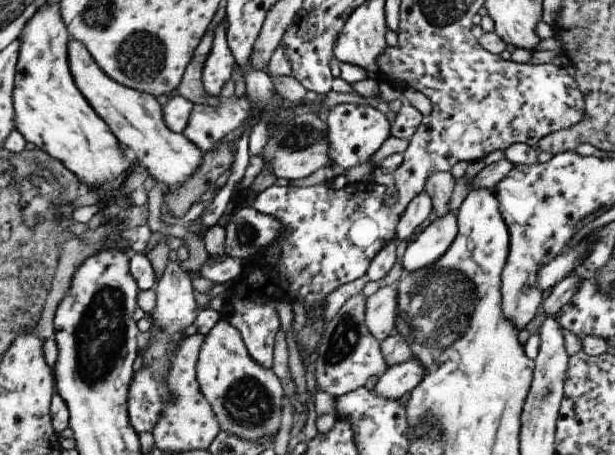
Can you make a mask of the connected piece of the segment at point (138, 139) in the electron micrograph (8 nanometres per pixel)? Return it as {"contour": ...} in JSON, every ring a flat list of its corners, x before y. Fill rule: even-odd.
{"contour":[[72,37,67,45,67,56,74,83,90,107,106,122,136,163,147,169,161,186,172,189,184,183,196,171,202,161,203,151,183,133,174,133,165,124,163,107,153,95,123,86,107,76,86,46]]}

